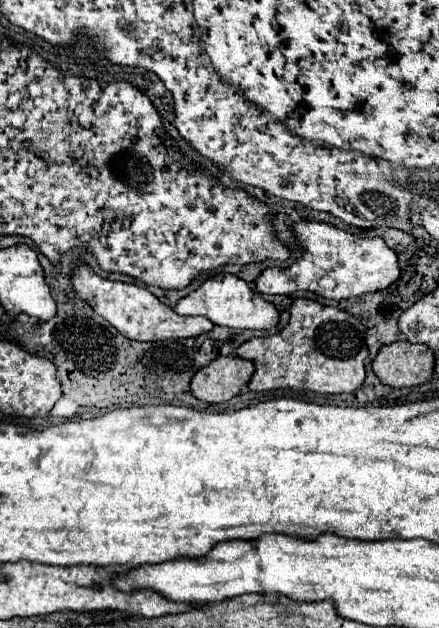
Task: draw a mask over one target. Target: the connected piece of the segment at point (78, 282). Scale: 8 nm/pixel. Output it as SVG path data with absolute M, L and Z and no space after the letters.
M76 262L70 274L70 286L74 294L88 304L96 314L106 318L120 334L132 340L142 342L156 342L156 340L170 340L170 338L188 338L210 332L214 324L204 316L180 316L170 306L162 304L152 292L142 286L114 282L108 278L98 276L86 262Z

